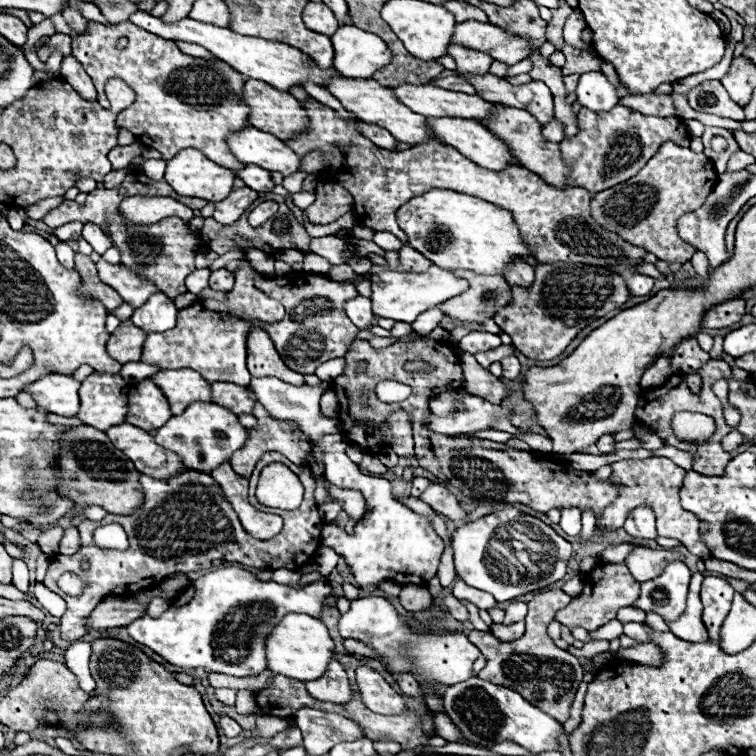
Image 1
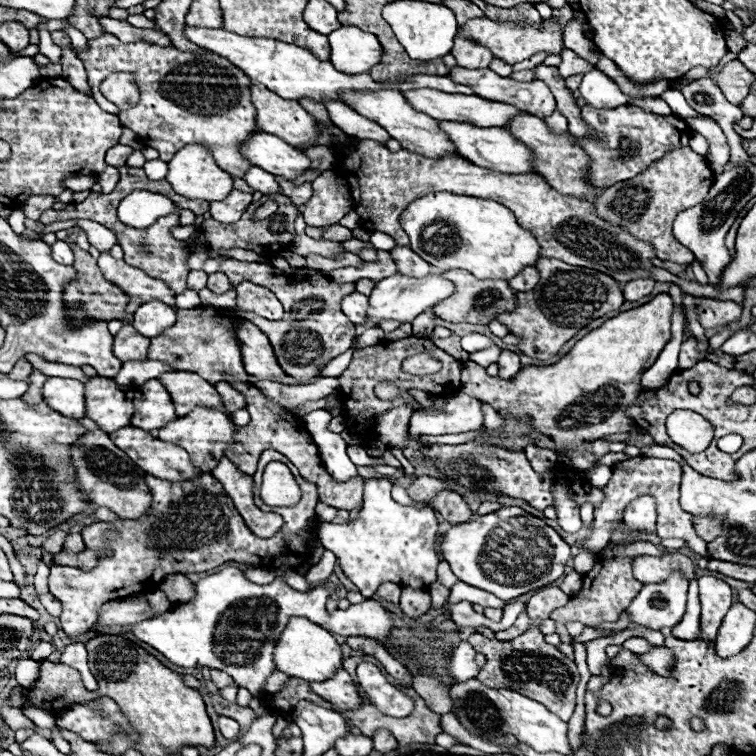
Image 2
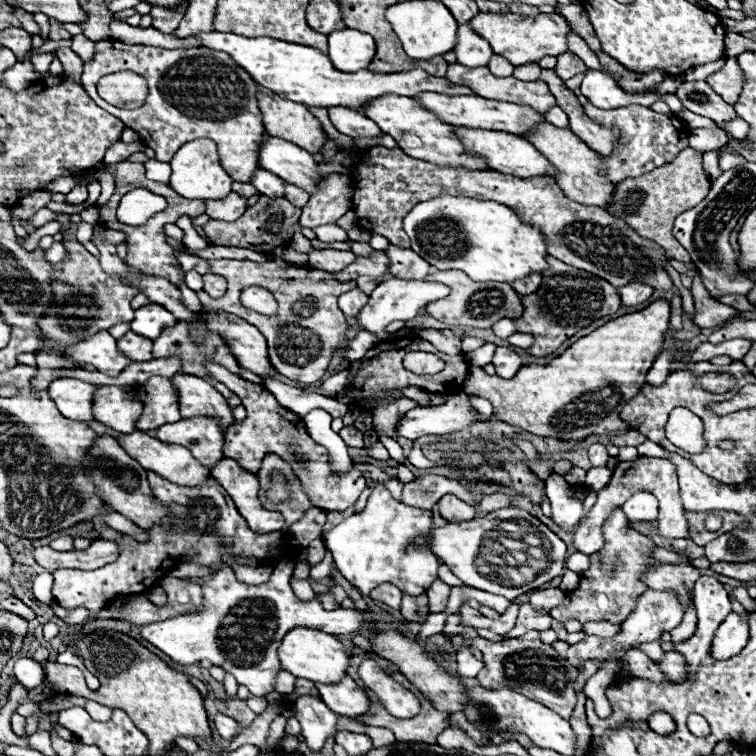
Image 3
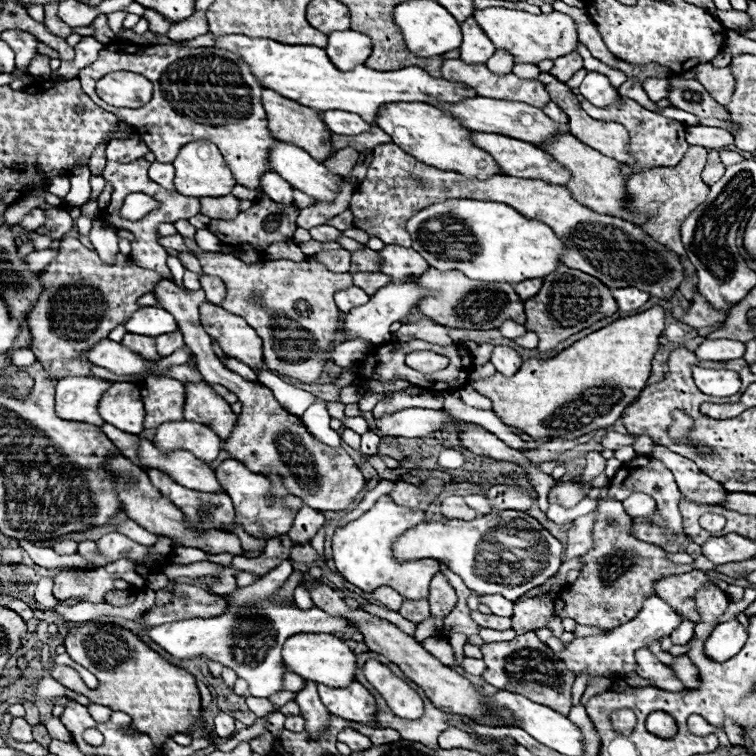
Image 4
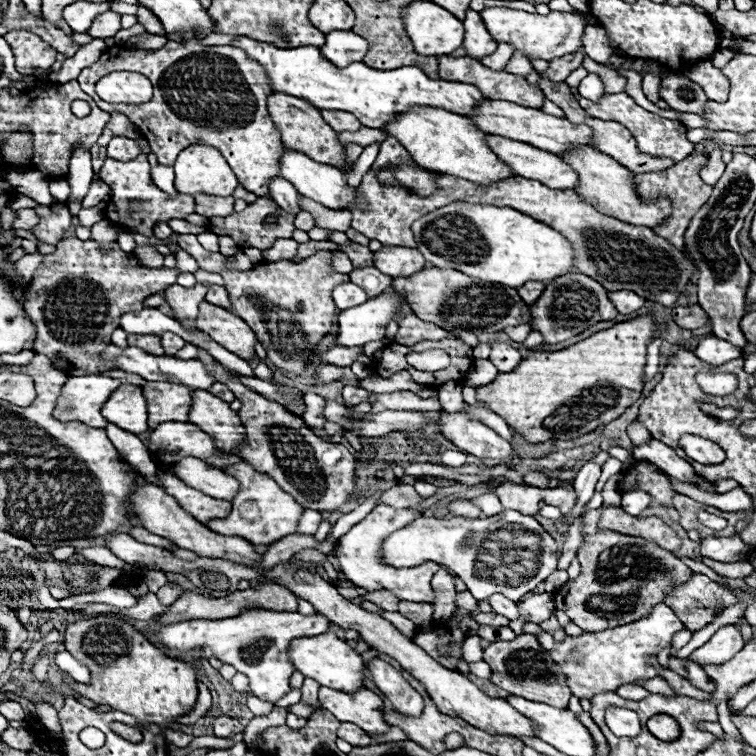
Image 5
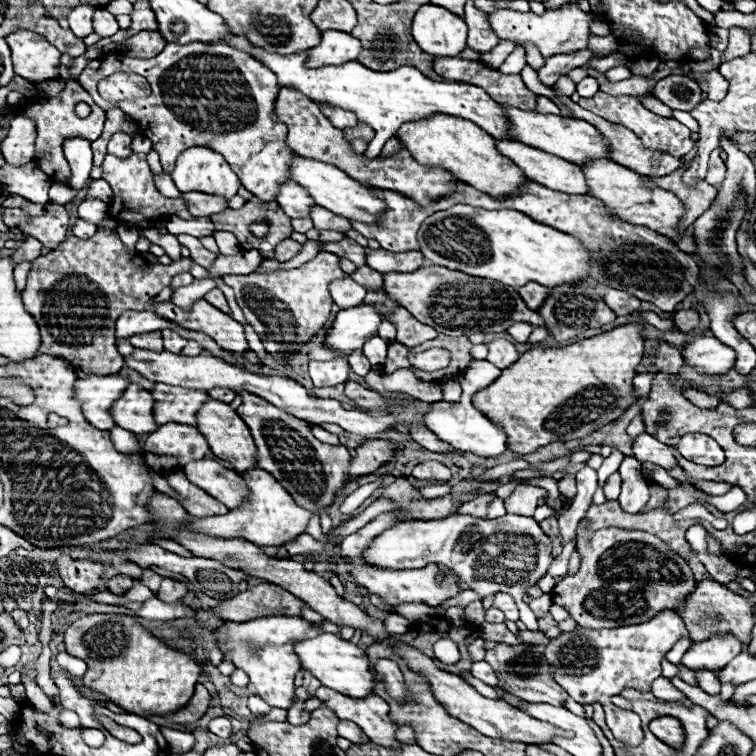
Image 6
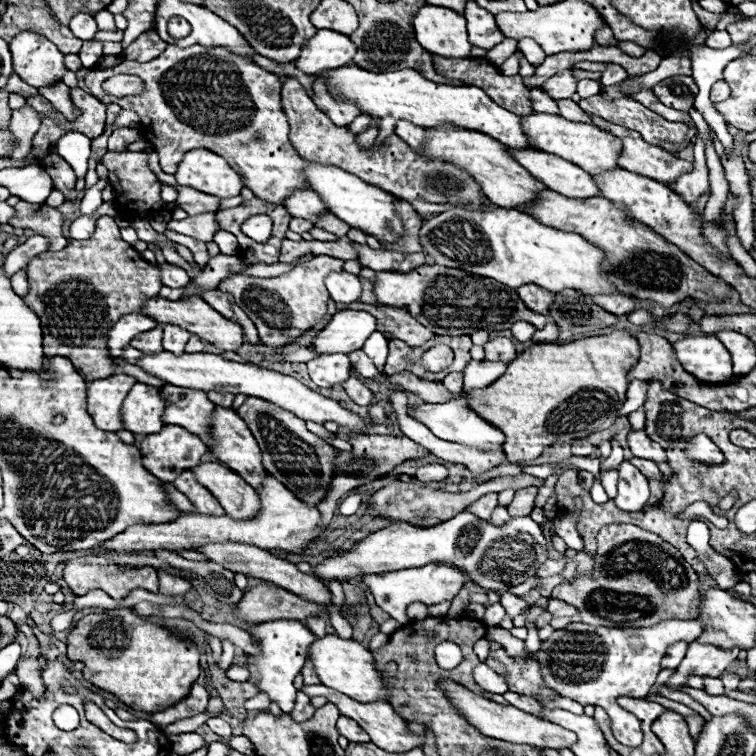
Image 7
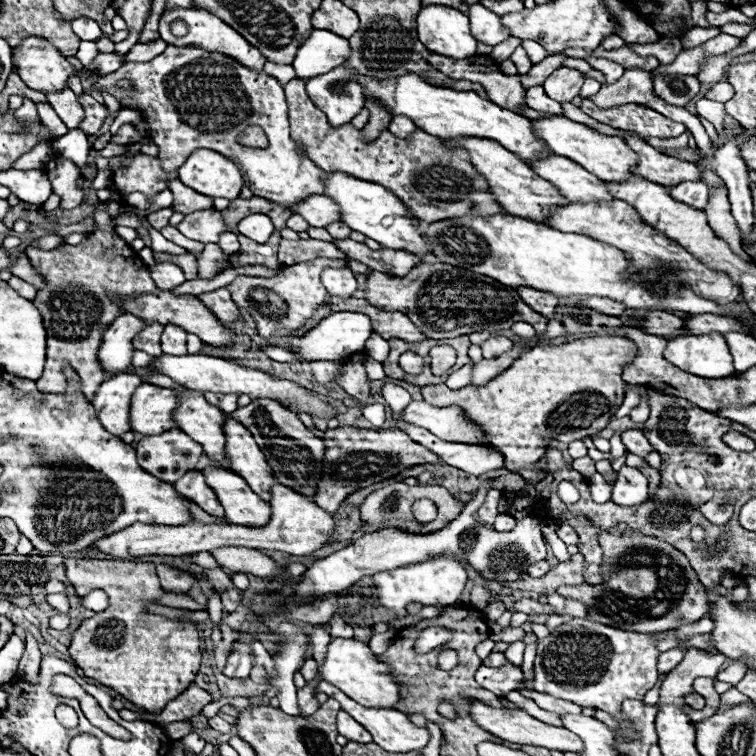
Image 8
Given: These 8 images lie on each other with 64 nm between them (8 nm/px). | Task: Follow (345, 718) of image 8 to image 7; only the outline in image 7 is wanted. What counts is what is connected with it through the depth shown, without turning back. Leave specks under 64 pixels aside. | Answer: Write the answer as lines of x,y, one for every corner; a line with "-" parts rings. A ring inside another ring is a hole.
340,716
336,722
336,728
340,732
340,736
346,736
350,742
370,742
370,736
352,720
348,720
346,716

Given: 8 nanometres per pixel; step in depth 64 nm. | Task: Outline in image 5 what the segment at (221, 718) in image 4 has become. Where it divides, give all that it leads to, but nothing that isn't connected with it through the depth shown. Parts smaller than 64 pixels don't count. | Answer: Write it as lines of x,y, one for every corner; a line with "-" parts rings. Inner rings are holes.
218,716
214,720
214,734
218,738
230,738
234,734
234,724
230,716

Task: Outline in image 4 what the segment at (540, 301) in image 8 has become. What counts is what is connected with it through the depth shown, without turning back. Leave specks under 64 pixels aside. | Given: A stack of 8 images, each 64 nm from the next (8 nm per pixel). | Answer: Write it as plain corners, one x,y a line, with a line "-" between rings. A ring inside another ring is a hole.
524,280
524,284
516,284
514,290
518,292
518,296
522,300
530,300
532,296
538,294
538,290
542,288
542,280

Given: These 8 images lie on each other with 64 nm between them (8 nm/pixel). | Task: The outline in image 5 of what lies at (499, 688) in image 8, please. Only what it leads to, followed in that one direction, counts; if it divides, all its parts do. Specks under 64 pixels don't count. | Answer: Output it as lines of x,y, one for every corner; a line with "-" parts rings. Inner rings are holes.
484,660
472,662
472,664
470,664
470,672
472,672
474,676
478,676
478,678
484,678
484,680
490,680
490,674
492,674
490,666
488,666

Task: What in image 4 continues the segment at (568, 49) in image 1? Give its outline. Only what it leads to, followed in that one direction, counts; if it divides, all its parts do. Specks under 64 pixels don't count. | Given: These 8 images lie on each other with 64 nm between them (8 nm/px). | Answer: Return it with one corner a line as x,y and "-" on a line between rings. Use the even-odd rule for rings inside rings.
572,52
568,56
560,56
554,60
554,66
552,66
552,76
558,78
560,82
566,82
572,78
574,72
578,72
582,68
582,58
578,52

